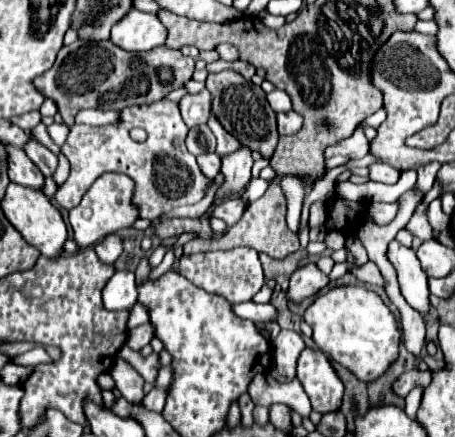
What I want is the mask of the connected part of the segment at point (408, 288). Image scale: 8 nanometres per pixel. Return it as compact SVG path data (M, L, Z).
M392 240L388 246L388 260L392 262L392 266L398 272L402 296L418 312L426 312L430 306L430 302L428 302L430 292L426 286L426 274L420 268L420 262L418 262L414 250L402 246L398 240Z

